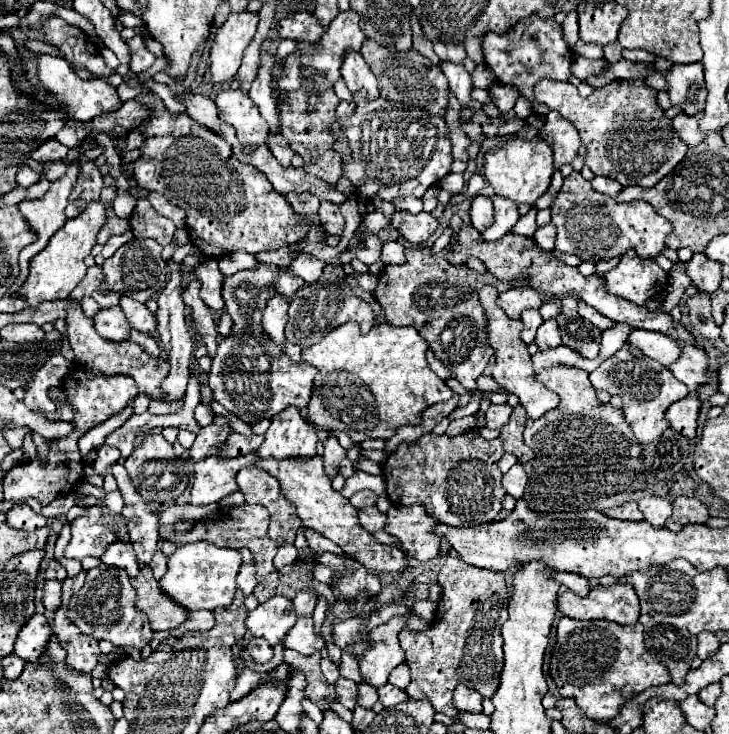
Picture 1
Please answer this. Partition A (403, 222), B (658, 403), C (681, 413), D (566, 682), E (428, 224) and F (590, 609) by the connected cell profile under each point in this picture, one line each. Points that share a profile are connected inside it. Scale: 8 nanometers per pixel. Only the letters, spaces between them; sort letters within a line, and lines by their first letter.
A E
B
C
D
F

